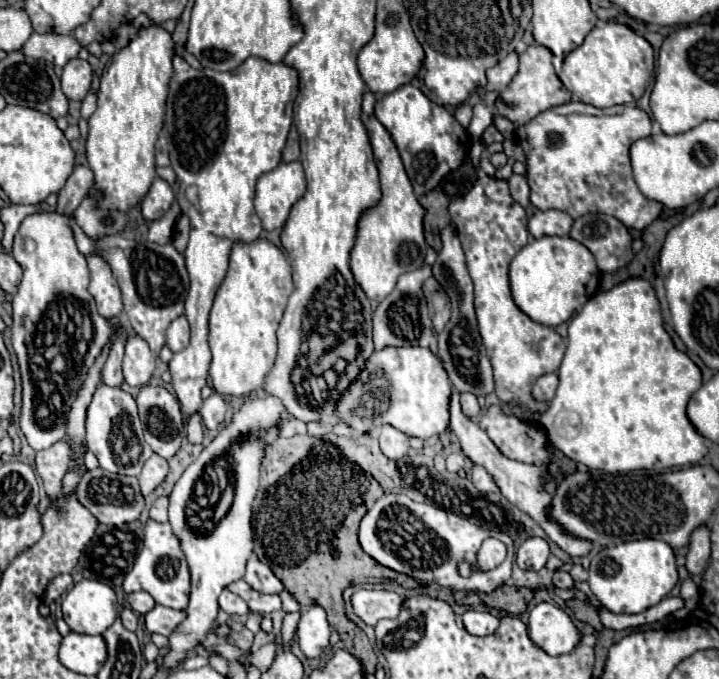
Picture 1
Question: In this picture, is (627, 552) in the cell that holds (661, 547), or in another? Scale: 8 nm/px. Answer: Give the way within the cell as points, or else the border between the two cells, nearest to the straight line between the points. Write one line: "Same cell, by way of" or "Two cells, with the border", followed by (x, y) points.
Same cell, by way of (650, 545)

